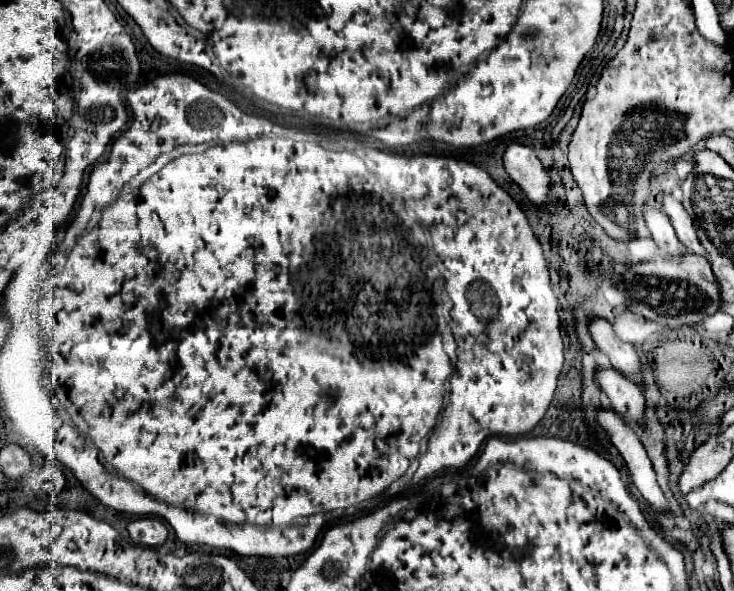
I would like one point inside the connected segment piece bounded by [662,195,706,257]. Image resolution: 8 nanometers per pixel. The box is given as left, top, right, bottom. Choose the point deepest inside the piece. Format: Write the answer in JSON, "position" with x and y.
{"position":[682,222]}

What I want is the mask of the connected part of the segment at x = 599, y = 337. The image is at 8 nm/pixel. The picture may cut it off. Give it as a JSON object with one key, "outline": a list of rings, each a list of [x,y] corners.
{"outline":[[[592,317],[590,333],[602,353],[610,357],[610,363],[616,371],[626,375],[626,379],[634,381],[640,389],[644,389],[644,371],[640,363],[640,355],[632,343],[624,343],[612,329],[608,321],[602,317]]]}

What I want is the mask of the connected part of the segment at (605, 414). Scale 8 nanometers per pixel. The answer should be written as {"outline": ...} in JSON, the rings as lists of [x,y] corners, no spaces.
{"outline":[[[600,409],[598,411],[598,423],[610,433],[610,439],[614,447],[620,451],[624,461],[628,463],[630,475],[634,485],[640,489],[644,499],[656,509],[656,511],[666,511],[666,497],[656,483],[656,473],[652,469],[652,463],[646,455],[644,445],[640,443],[638,435],[634,429],[628,427],[622,419],[618,419],[618,413]]]}

